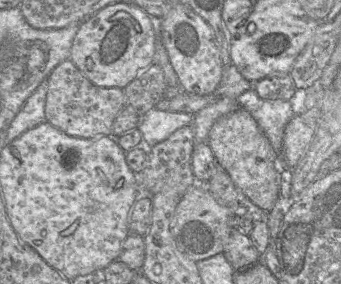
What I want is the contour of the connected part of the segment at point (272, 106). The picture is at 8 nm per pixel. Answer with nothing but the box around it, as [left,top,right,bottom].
[238,89,294,172]

